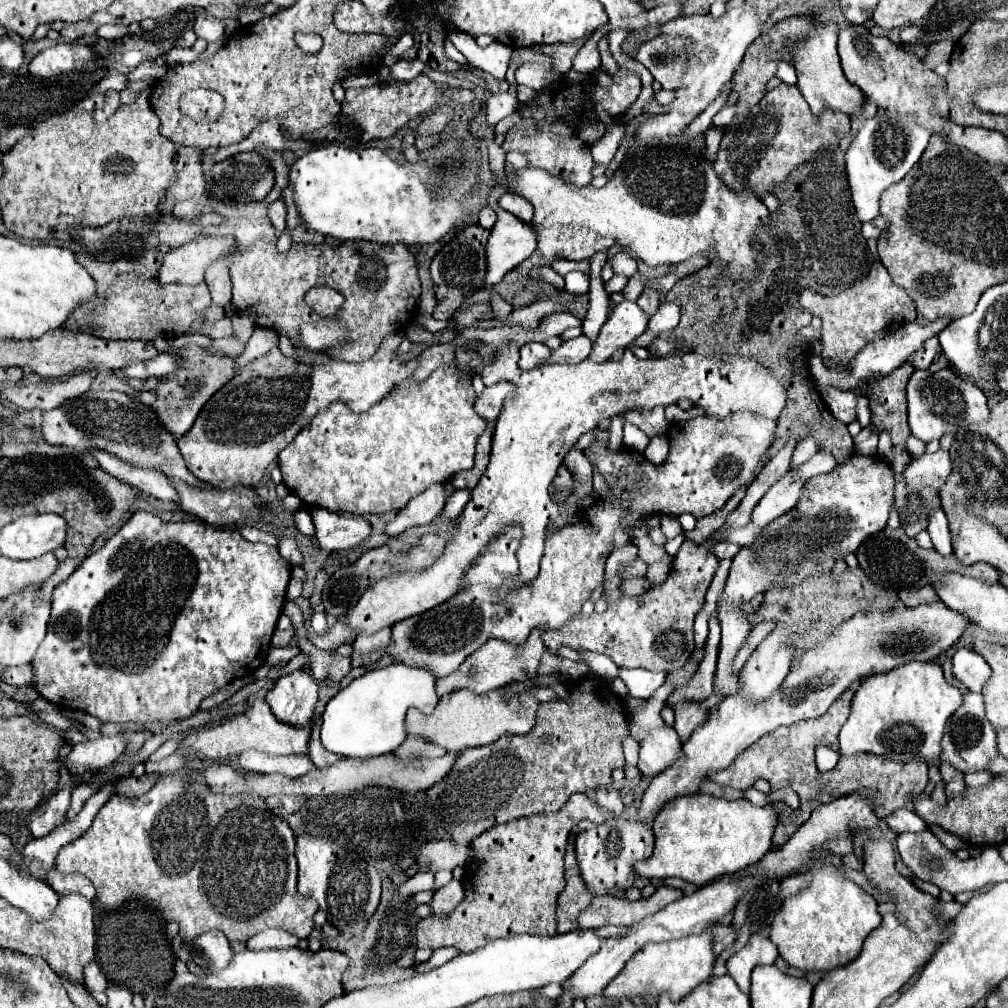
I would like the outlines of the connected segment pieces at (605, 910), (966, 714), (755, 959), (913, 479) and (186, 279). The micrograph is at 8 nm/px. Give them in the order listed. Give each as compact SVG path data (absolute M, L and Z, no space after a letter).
M658 887L656 893L648 899L640 899L640 901L628 901L628 899L620 899L620 897L612 897L612 895L602 895L602 897L594 897L590 907L586 907L580 917L578 917L578 925L580 929L598 929L604 925L634 925L640 923L644 917L658 913L662 907L674 903L676 899L684 897L684 891L674 887Z
M972 691L964 693L962 707L958 707L958 711L946 723L940 759L950 763L952 767L964 771L964 773L970 773L970 771L988 769L988 763L992 759L996 759L998 755L1000 753L998 753L998 745L996 745L996 733L990 727L990 721L986 719L982 693L972 693Z
M752 935L750 941L746 943L746 947L742 947L738 953L734 953L726 967L728 967L728 975L736 981L736 985L748 993L750 991L750 973L756 965L774 965L778 957L778 949L776 945L762 937L762 935Z
M938 449L932 455L914 457L902 471L902 479L906 483L908 493L916 493L924 487L940 491L944 481L950 475L950 457L948 451Z
M204 237L198 241L184 243L164 255L158 281L198 285L204 281L204 271L216 259L224 257L236 247L234 237Z

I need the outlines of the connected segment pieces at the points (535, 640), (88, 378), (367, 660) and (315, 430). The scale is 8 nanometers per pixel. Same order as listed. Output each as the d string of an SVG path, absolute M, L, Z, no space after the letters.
M536 627L536 631L532 631L532 633L528 635L526 643L522 643L522 645L512 645L512 643L500 641L500 639L488 639L488 643L482 645L480 649L476 649L472 655L468 655L468 657L464 659L464 663L462 663L454 673L450 673L448 677L438 679L438 687L436 687L438 695L442 697L442 695L446 695L446 693L450 693L450 691L456 691L456 689L470 689L470 691L474 691L474 693L488 693L488 691L492 691L492 689L504 687L504 685L508 685L508 683L512 683L512 681L524 681L524 679L548 674L551 671L561 671L561 668L563 675L573 680L581 679L582 677L572 677L572 675L568 673L568 671L570 671L570 663L586 664L583 662L575 662L567 658L561 659L559 655L554 655L552 651L546 651L544 641L542 641L542 633L544 633L544 631L546 631L546 627Z
M88 371L88 373L72 375L62 381L42 379L40 383L34 383L34 385L4 385L2 393L6 395L8 401L12 401L22 409L50 411L60 403L64 403L66 399L86 393L90 389L94 375L96 371Z
M390 627L374 633L374 635L358 635L352 643L352 667L366 667L386 655L386 647L390 645Z
M458 367L454 373L436 369L418 387L402 387L398 395L388 395L358 415L344 403L332 403L280 453L278 465L282 467L286 487L308 505L320 505L336 513L366 515L402 509L414 495L430 485L450 481L458 471L474 465L476 441L486 429L486 421L474 411L476 393L472 383L464 379L466 375L466 367Z

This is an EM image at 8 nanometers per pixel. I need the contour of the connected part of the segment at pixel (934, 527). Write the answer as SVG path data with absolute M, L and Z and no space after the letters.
M934 509L934 513L930 515L928 533L930 533L930 537L932 537L934 547L936 547L942 555L950 555L950 553L952 553L948 519L946 519L946 515L944 515L944 511L942 511L942 509Z

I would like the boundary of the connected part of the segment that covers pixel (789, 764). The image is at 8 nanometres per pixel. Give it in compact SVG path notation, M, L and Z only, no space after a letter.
M838 699L818 719L802 721L790 727L778 727L776 731L760 737L746 751L742 751L742 755L738 755L728 769L710 775L710 779L740 791L748 789L756 779L766 779L770 783L770 791L778 791L782 787L794 789L802 801L802 807L798 811L790 809L784 803L772 803L772 809L776 811L778 817L778 825L774 831L774 845L784 845L790 839L790 835L796 833L796 829L810 817L812 809L816 809L822 803L830 803L830 797L842 797L844 787L900 787L904 783L904 765L892 759L882 759L878 755L862 753L854 757L840 757L838 765L832 771L820 773L816 769L814 749L818 745L826 745L838 751L838 731L848 719L848 713L850 713L850 703Z

